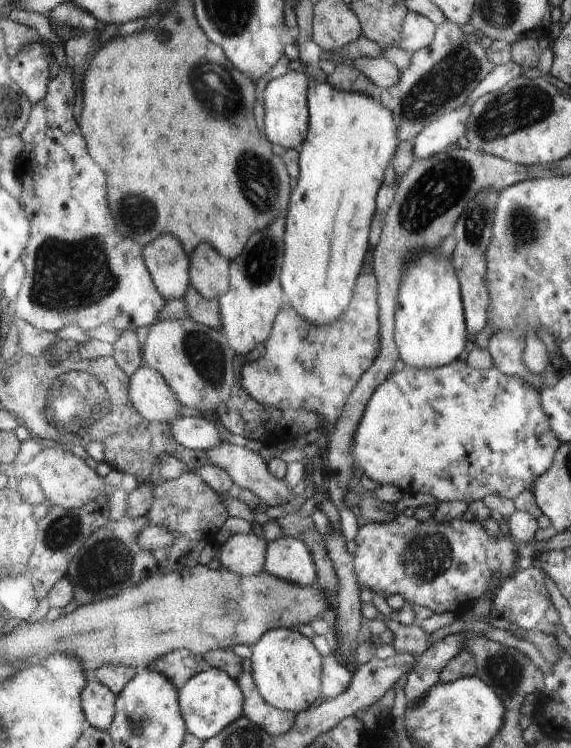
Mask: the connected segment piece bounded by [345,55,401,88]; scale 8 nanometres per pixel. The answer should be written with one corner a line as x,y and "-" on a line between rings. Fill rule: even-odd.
366,56
347,59
345,61
353,64
361,73
364,73
370,82
378,85
380,88
390,88
394,84
398,84
400,80
401,70
399,70
386,57
378,56
378,58
367,58

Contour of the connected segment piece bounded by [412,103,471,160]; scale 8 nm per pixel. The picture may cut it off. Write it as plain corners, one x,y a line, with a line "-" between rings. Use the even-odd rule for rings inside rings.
464,103
458,110
452,110
427,124
412,140
414,160
432,158
434,154
446,150
450,144
457,144
464,135
470,112
471,107

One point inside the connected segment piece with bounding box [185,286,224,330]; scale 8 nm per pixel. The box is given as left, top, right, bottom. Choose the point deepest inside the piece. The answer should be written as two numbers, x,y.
208,312

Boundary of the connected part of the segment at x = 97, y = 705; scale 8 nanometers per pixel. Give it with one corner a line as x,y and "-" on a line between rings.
87,672
89,684
82,694
83,707
89,724
103,731
110,732
117,715
117,695
110,686
98,680
97,672

